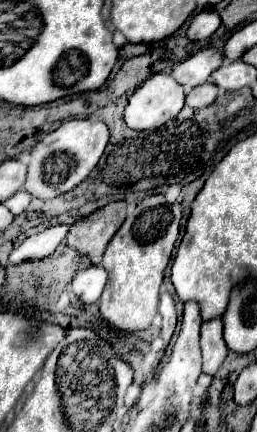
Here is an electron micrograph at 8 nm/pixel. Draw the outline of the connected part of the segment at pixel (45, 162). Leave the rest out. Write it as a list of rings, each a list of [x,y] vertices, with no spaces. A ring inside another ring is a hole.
[[[70,119],[62,123],[56,131],[48,133],[32,151],[32,161],[28,167],[28,177],[24,189],[38,199],[54,199],[66,191],[72,191],[82,183],[88,173],[96,167],[108,145],[110,133],[106,123],[90,119]]]

